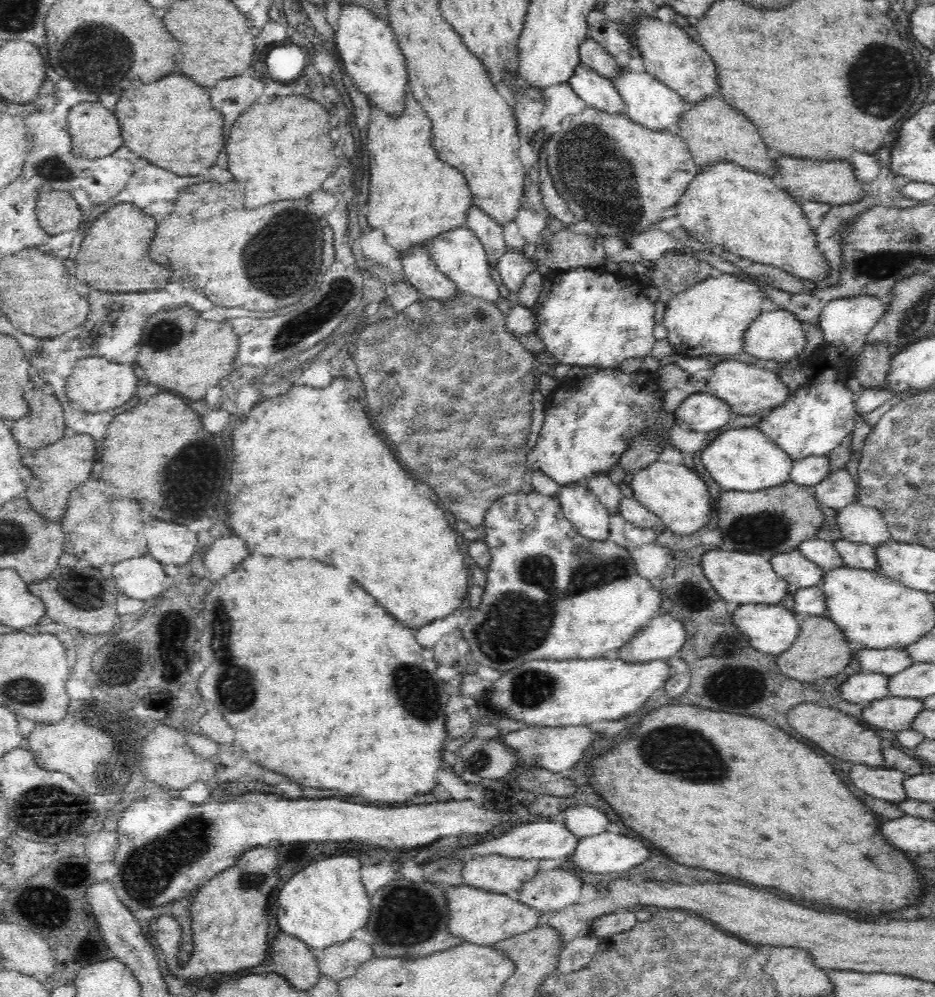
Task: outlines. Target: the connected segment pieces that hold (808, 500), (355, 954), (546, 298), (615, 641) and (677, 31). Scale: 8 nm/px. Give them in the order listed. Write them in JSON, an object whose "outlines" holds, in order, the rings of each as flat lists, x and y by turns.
{"outlines":[[[790,480,760,491,724,491,715,502,715,510,724,542,738,546,742,552,758,552,768,560,798,548,805,540,816,538,825,520,814,488]],[[358,940,345,941,328,948,316,948,313,949,313,953,319,960,321,974,339,981,356,974,358,967,374,956,372,950,370,944]],[[570,269,566,271,560,270,558,272,543,271,543,286,532,310,535,311,536,317,535,331,543,342,544,351,552,354,559,364,570,364,573,367,597,366,598,369,616,369,619,364,622,364,624,360,628,360,628,358,650,355,654,343,657,341,656,338,654,338,654,334,652,334,652,331,656,330,656,322,654,318,654,314,656,314,656,306,654,306,654,302,650,302,650,300,646,298,643,290,640,288,634,288,634,286,626,286,626,282,628,282,628,280,626,280,626,277,621,274,596,272,596,270]],[[518,491,518,494,510,494,496,498,488,512,485,514,485,520,482,529,482,538,488,545,491,554,491,563,489,571,486,573,486,582,484,587,484,596,482,604,478,605,478,610,470,614,468,624,462,628,463,638,469,644,469,652,476,660,476,663,500,670,504,673,519,667,520,664,526,664,532,660,570,660,570,658,592,658,614,655,616,650,623,647,639,630,642,630,650,619,658,614,662,603,662,589,656,590,650,585,650,580,644,578,636,568,632,555,628,552,626,546,621,547,611,541,609,538,601,544,596,544,582,535,574,528,562,512,562,507,556,495,545,496,536,491,530,494]],[[652,17,633,28,637,54,643,59,645,70,660,83,677,92,687,103,702,103,709,96,720,95,716,64,697,39,688,36,676,22,664,23]]]}

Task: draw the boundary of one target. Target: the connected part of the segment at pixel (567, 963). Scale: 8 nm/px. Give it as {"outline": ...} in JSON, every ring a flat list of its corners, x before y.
{"outline":[[588,934,566,943,560,953,559,965,555,973,568,974,584,968,592,960,602,941,602,937]]}

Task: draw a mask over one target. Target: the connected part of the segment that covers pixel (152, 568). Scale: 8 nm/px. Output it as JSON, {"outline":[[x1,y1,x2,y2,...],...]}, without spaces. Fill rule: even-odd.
{"outline":[[152,556,132,557,113,566,114,578,122,595,138,600,160,596,166,587,163,564]]}

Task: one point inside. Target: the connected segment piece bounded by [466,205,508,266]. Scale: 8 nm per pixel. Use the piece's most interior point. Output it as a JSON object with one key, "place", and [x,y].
{"place":[491,236]}

